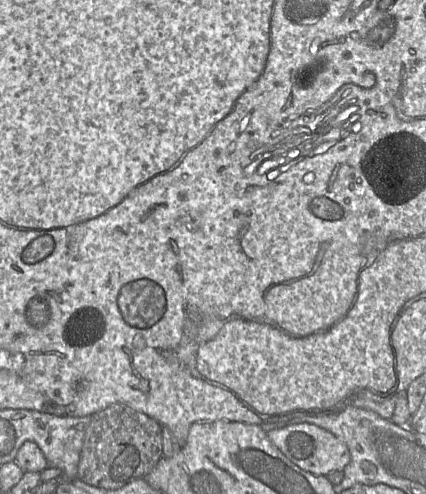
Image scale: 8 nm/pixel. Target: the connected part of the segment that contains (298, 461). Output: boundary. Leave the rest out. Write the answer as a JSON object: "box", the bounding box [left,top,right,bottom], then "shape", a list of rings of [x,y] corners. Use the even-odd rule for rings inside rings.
{"box":[267,423,351,476],"shape":[[[291,423],[269,430],[267,436],[290,461],[314,475],[326,476],[332,471],[343,471],[351,460],[350,451],[343,441],[314,424]]]}

